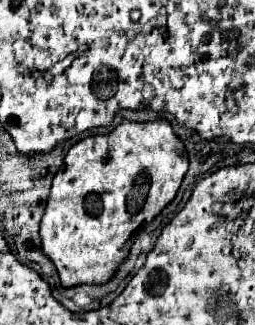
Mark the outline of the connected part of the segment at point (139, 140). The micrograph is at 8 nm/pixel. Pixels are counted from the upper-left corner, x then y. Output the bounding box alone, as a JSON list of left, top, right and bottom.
[41,118,189,286]

